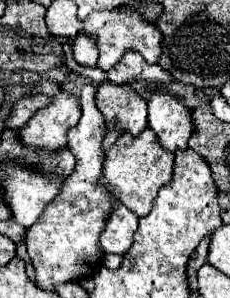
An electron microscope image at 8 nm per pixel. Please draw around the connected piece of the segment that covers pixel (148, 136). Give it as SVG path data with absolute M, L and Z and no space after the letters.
M146 127L146 131L134 139L130 139L130 135L120 135L118 141L106 151L106 161L102 165L102 177L98 179L98 185L104 185L112 195L116 195L116 199L134 211L134 215L144 217L150 211L160 187L170 183L172 169L174 155L170 151L162 151L154 131Z

